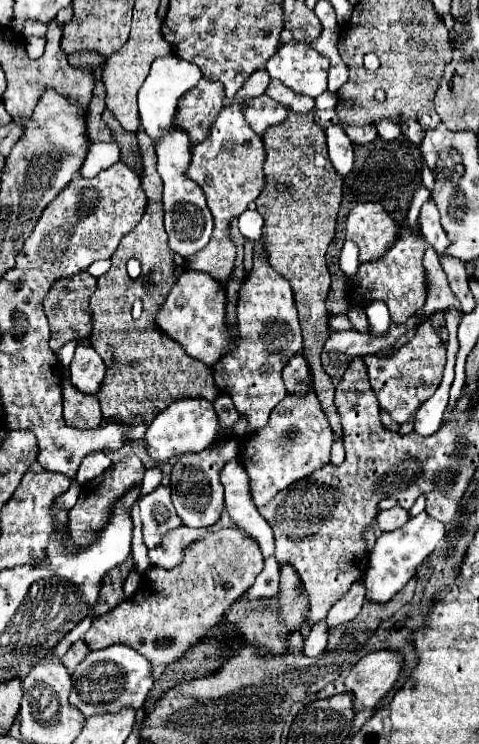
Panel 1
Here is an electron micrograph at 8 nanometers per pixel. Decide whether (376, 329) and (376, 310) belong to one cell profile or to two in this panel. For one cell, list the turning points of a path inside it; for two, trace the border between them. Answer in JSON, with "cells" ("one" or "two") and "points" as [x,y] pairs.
{"cells":"one","points":[[378,320]]}

